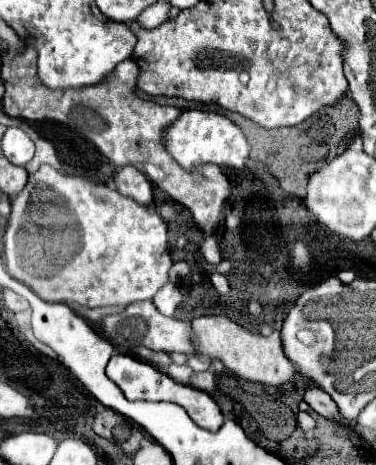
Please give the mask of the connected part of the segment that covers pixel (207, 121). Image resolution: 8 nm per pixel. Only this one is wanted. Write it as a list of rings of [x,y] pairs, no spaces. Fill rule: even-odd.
[[[185,110],[165,132],[165,144],[171,156],[177,162],[181,162],[183,168],[193,168],[197,164],[207,164],[207,162],[213,162],[217,166],[243,168],[249,158],[247,138],[241,132],[241,128],[227,116],[205,110]]]

